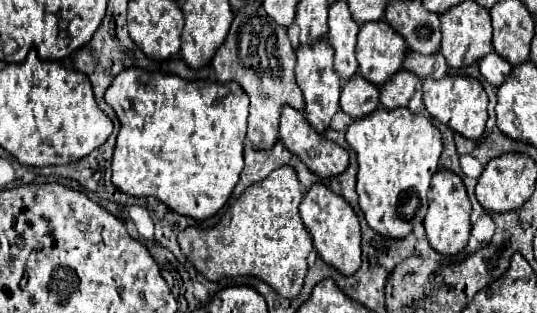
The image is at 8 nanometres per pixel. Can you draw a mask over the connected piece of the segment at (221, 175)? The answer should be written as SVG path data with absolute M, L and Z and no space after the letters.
M124 71L124 75L116 75L112 87L104 93L104 101L120 121L112 157L112 183L116 189L134 197L152 195L170 211L196 221L204 221L224 207L244 167L242 149L246 141L248 95L240 91L238 83L192 83L174 74Z

